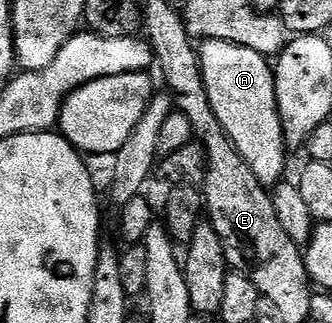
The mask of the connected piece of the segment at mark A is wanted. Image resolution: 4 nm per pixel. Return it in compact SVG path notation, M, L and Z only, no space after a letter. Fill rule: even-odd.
M205 39L199 44L200 68L206 81L206 93L222 129L238 149L238 153L254 169L254 177L269 189L285 178L290 148L284 141L282 121L276 100L274 67L265 56L242 45Z

